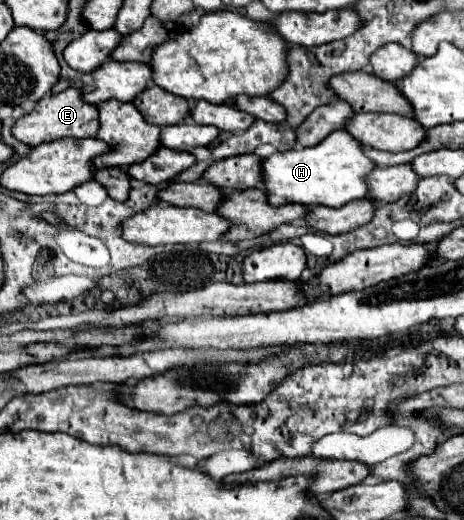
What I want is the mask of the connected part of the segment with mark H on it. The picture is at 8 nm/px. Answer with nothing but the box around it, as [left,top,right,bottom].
[264,130,376,206]

